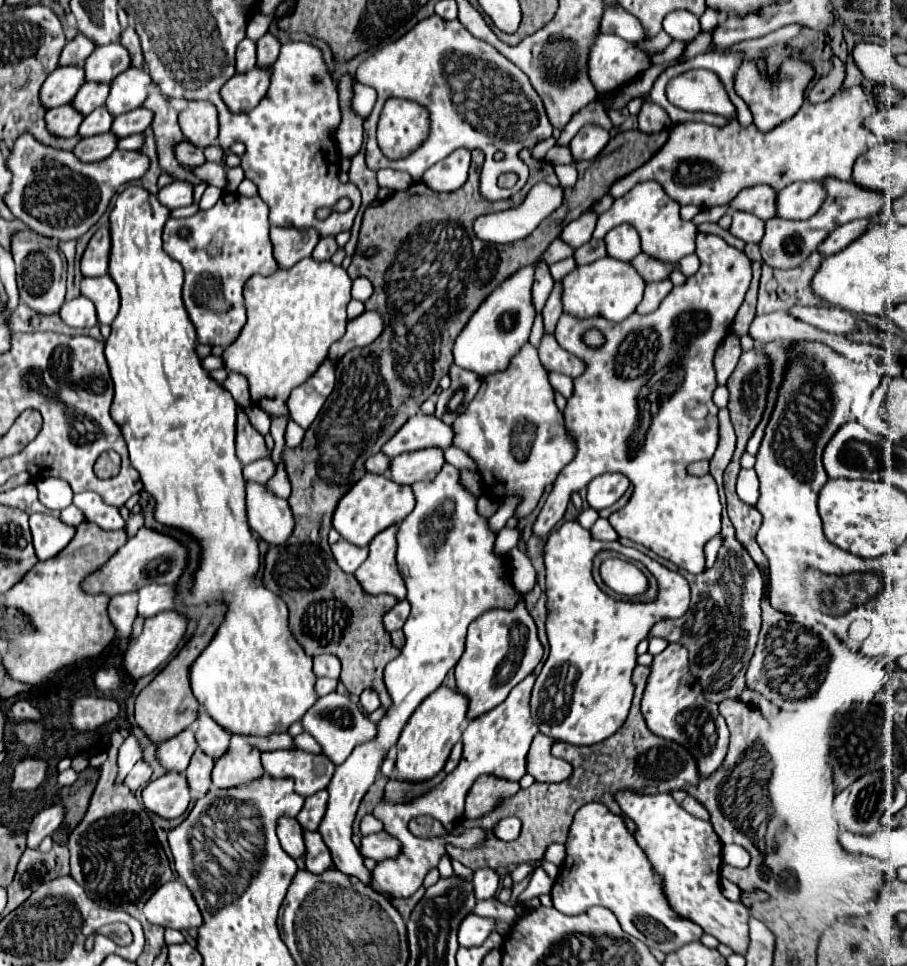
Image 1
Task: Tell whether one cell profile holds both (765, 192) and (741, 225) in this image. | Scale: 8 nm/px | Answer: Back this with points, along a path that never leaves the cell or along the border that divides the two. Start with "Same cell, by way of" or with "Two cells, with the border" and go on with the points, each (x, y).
Two cells, with the border (731, 212), (749, 212), (750, 214), (754, 214), (754, 216), (760, 218), (760, 220), (765, 221)

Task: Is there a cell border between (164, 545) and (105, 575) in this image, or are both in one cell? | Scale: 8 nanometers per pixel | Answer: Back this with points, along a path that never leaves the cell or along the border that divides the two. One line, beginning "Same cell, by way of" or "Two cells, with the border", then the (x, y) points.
Same cell, by way of (133, 559)

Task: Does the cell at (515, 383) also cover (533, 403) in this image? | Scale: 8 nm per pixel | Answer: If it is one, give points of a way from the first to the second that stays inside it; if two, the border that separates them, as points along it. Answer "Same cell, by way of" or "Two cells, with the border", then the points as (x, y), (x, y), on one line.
Same cell, by way of (525, 397)

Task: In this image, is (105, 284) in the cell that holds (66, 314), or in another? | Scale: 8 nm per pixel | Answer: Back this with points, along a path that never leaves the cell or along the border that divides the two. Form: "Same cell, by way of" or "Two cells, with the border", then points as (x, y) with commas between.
Two cells, with the border (81, 295), (85, 296), (86, 298), (88, 298), (88, 300), (91, 300), (94, 303), (99, 325)

